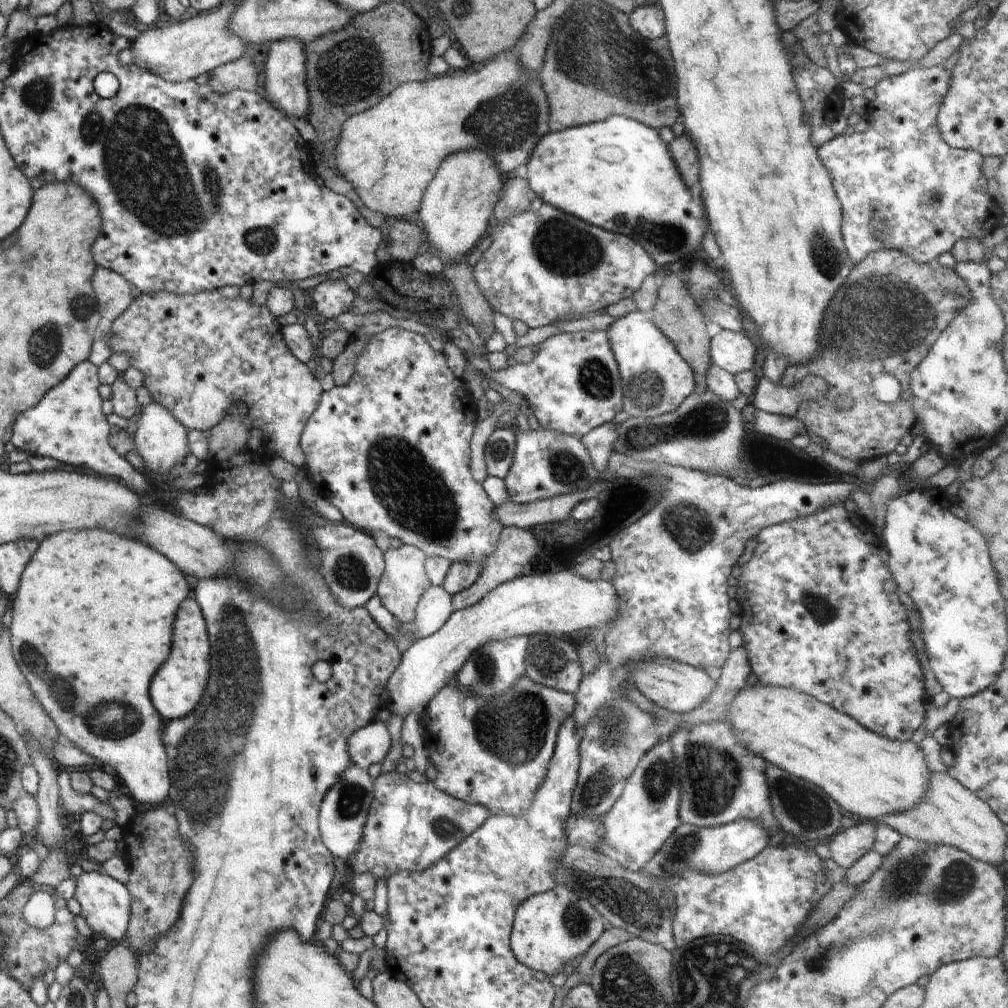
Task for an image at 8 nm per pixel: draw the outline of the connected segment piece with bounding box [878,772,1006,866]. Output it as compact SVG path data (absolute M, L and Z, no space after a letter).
M933 772L930 775L925 800L922 799L911 809L882 815L878 822L923 843L958 847L973 859L983 860L991 865L998 866L997 863L1004 859L1005 824L987 802L946 773Z

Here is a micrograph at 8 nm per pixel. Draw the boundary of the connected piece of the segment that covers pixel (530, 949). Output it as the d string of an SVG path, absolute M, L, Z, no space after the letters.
M554 887L548 892L528 897L516 909L510 935L510 946L520 964L552 976L564 968L569 960L574 960L578 955L583 956L590 946L602 936L605 931L604 925L602 925L603 919L603 916L592 906L591 902L586 900L586 897L578 899L576 896L572 896L570 889Z

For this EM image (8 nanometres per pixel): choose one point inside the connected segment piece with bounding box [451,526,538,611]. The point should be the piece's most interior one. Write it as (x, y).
(516, 547)

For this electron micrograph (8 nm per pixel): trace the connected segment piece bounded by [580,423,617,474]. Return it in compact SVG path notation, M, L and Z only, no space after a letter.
M614 423L601 424L580 437L581 443L588 449L598 474L607 470L616 437L617 430Z

